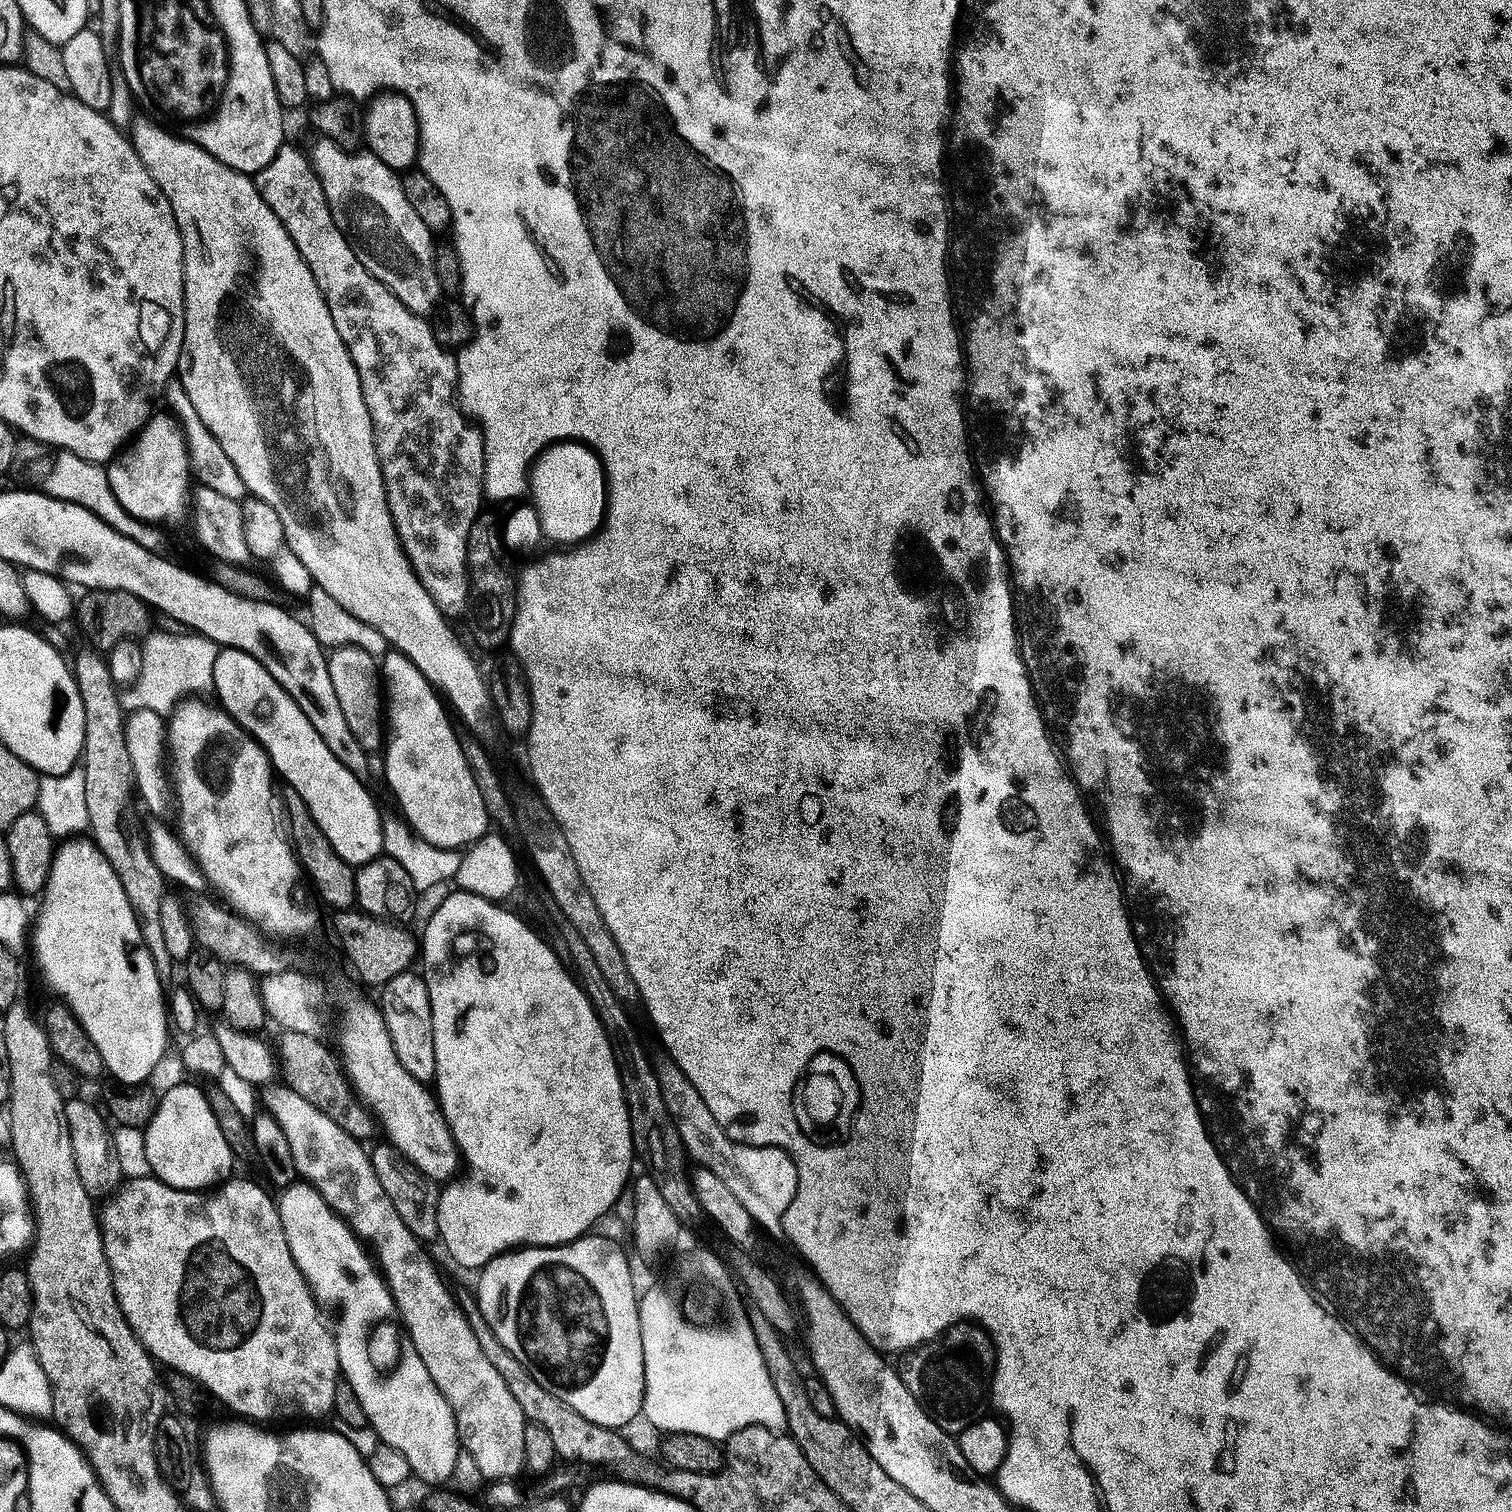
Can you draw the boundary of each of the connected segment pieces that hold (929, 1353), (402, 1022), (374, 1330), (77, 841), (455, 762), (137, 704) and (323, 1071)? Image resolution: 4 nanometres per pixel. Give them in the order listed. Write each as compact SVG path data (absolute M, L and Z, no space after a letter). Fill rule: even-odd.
M961 1322L937 1336L935 1340L920 1345L919 1348L907 1353L903 1357L904 1365L899 1365L898 1371L902 1382L918 1398L918 1402L928 1411L929 1416L942 1430L959 1434L965 1432L971 1424L976 1424L990 1408L990 1388L987 1383L980 1384L980 1380L970 1373L964 1372L959 1376L956 1367L960 1360L952 1352L976 1352L976 1364L980 1368L991 1369L996 1362L996 1348L983 1328L972 1322ZM960 1380L960 1388L954 1385Z
M409 970L398 974L388 984L383 985L384 1004L382 1011L384 1021L390 1030L398 1060L411 1077L423 1085L429 1085L436 1079L437 1051L434 1048L434 1018L430 1006L430 990L423 975Z
M297 1182L291 1188L283 1189L281 1196L284 1197L279 1197L278 1207L282 1226L286 1230L286 1242L290 1242L290 1254L294 1262L298 1262L298 1270L302 1270L308 1279L321 1305L340 1304L344 1311L340 1316L340 1328L335 1329L340 1371L347 1384L354 1386L354 1394L358 1394L358 1402L362 1402L362 1410L366 1410L368 1415L371 1431L376 1431L383 1443L394 1446L398 1454L405 1456L417 1481L436 1484L432 1486L447 1485L444 1483L453 1479L454 1465L462 1451L460 1436L456 1433L456 1415L442 1390L434 1386L434 1378L430 1378L426 1362L422 1362L418 1350L408 1339L400 1322L400 1311L396 1309L388 1282L375 1259L364 1241L352 1231L348 1221L330 1207L317 1188Z
M72 838L59 845L56 860L52 864L52 873L48 879L48 886L42 893L44 900L44 909L40 912L40 917L35 917L34 931L30 936L30 948L34 953L36 951L36 964L40 967L40 972L44 975L44 980L57 992L59 999L68 1005L70 1011L82 1022L86 1034L98 1046L98 1054L102 1054L105 1069L112 1072L117 1081L121 1084L143 1084L147 1085L148 1080L156 1072L156 1067L164 1060L164 1055L168 1052L168 1032L170 1033L170 1008L166 1003L166 988L162 983L158 970L154 966L154 958L144 941L142 930L138 926L138 918L130 906L130 898L126 898L126 890L122 882L118 882L118 874L114 874L114 866L106 862L106 854L91 839Z
M392 650L389 653L382 660L382 691L386 697L386 747L382 757L388 784L404 811L403 819L409 820L407 823L416 836L435 848L467 849L489 834L490 825L482 790L478 790L470 762L466 762L466 754L460 745L461 737L456 736L457 725L440 693L425 678L422 670L418 670L418 666L414 666L414 662L401 652Z
M156 630L143 641L141 676L135 687L123 693L122 703L125 709L141 708L161 714L171 714L185 700L192 697L200 698L205 695L203 692L213 691L214 666L220 657L221 649L213 640L208 640L204 636L176 632Z
M284 1032L281 1035L280 1048L278 1044L278 1064L282 1069L282 1076L286 1079L287 1087L293 1088L310 1106L318 1106L322 1114L334 1118L346 1134L350 1134L358 1141L369 1142L378 1136L376 1117L368 1111L356 1095L355 1088L344 1070L344 1065L337 1053L332 1052L323 1044L323 1039L307 1036L306 1034L294 1034Z

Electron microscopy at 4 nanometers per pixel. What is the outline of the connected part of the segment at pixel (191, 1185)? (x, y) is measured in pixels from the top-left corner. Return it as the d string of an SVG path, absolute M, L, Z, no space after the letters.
M180 1084L160 1096L158 1110L144 1136L152 1176L172 1188L204 1192L223 1185L233 1175L232 1144L207 1094L192 1084Z

